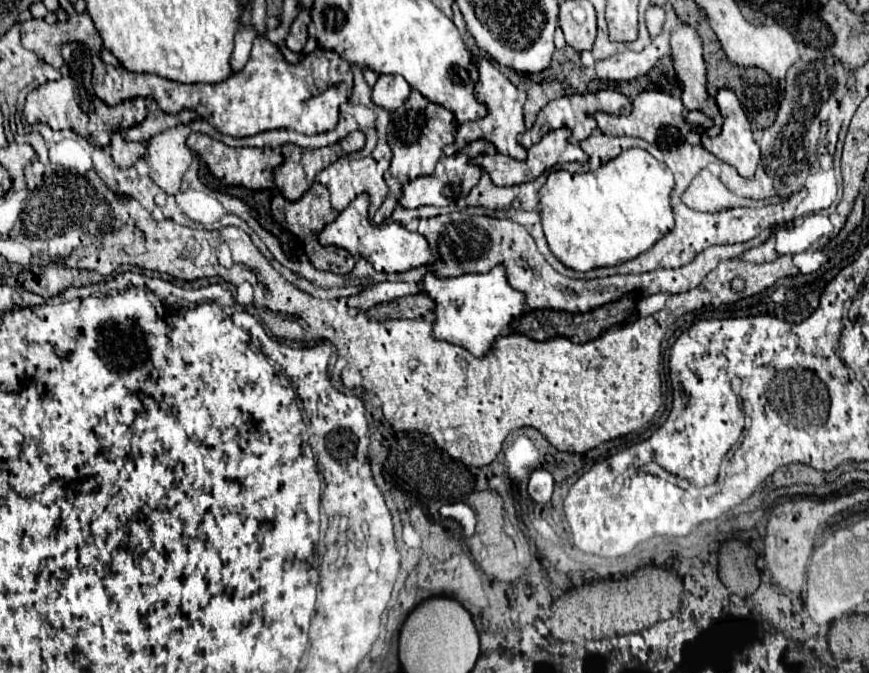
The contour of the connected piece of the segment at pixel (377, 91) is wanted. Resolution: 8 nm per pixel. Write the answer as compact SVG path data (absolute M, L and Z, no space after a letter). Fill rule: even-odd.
M380 75L376 85L372 87L372 103L386 111L394 111L400 105L404 105L408 95L410 85L406 83L404 77L398 75Z

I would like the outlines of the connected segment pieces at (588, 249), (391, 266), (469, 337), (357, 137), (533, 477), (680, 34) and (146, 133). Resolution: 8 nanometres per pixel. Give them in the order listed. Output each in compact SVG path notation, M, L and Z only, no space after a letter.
M644 149L622 151L612 161L588 173L552 171L548 175L548 181L540 189L540 215L550 251L554 253L556 259L560 259L566 267L574 271L612 267L638 257L640 253L648 251L658 239L670 233L674 227L674 217L670 207L672 187L674 187L674 175L670 167L654 159Z
M366 193L358 195L336 217L336 221L328 223L320 231L318 237L320 237L322 245L338 245L352 255L364 257L366 261L370 261L374 265L376 271L384 271L384 273L400 273L400 271L408 271L408 269L414 269L414 267L434 263L434 255L428 247L428 241L420 233L412 233L412 231L408 231L406 227L402 227L400 223L394 223L394 221L392 223L382 223L382 225L370 223L368 195Z
M496 265L484 275L458 275L440 279L434 273L426 273L422 279L422 291L434 301L434 327L432 337L450 341L452 345L464 347L476 357L486 355L486 349L494 339L510 327L512 319L518 319L524 309L524 297L516 289L510 289L502 265Z
M352 131L350 135L346 135L344 139L338 141L338 147L344 155L348 153L354 153L354 151L360 151L364 147L364 133L362 131Z
M536 469L530 473L528 495L534 503L548 503L554 491L554 479L546 469Z
M678 25L670 37L672 59L676 75L682 83L682 101L688 111L708 109L706 93L706 67L703 46L698 33L690 25Z
M152 101L148 105L148 117L140 123L140 125L134 125L126 131L126 139L128 141L142 141L146 143L150 137L154 137L156 133L162 133L174 125L180 123L180 117L178 115L172 115L172 113L164 113L156 101Z

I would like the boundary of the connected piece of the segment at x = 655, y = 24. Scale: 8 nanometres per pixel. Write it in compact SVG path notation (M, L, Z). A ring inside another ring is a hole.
M650 5L646 9L646 27L648 27L650 37L656 37L662 31L662 21L664 21L664 9Z

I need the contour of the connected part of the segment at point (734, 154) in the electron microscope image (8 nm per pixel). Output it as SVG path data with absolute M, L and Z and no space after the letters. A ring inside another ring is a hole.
M720 89L716 95L716 105L720 107L720 113L724 117L722 123L722 131L716 137L709 137L705 131L701 133L701 143L706 147L712 155L716 155L718 159L722 159L724 163L732 165L742 177L750 179L754 177L754 169L760 161L760 147L756 145L756 141L752 139L752 131L750 131L750 123L742 111L742 105L738 101L738 97L730 91L730 89Z

